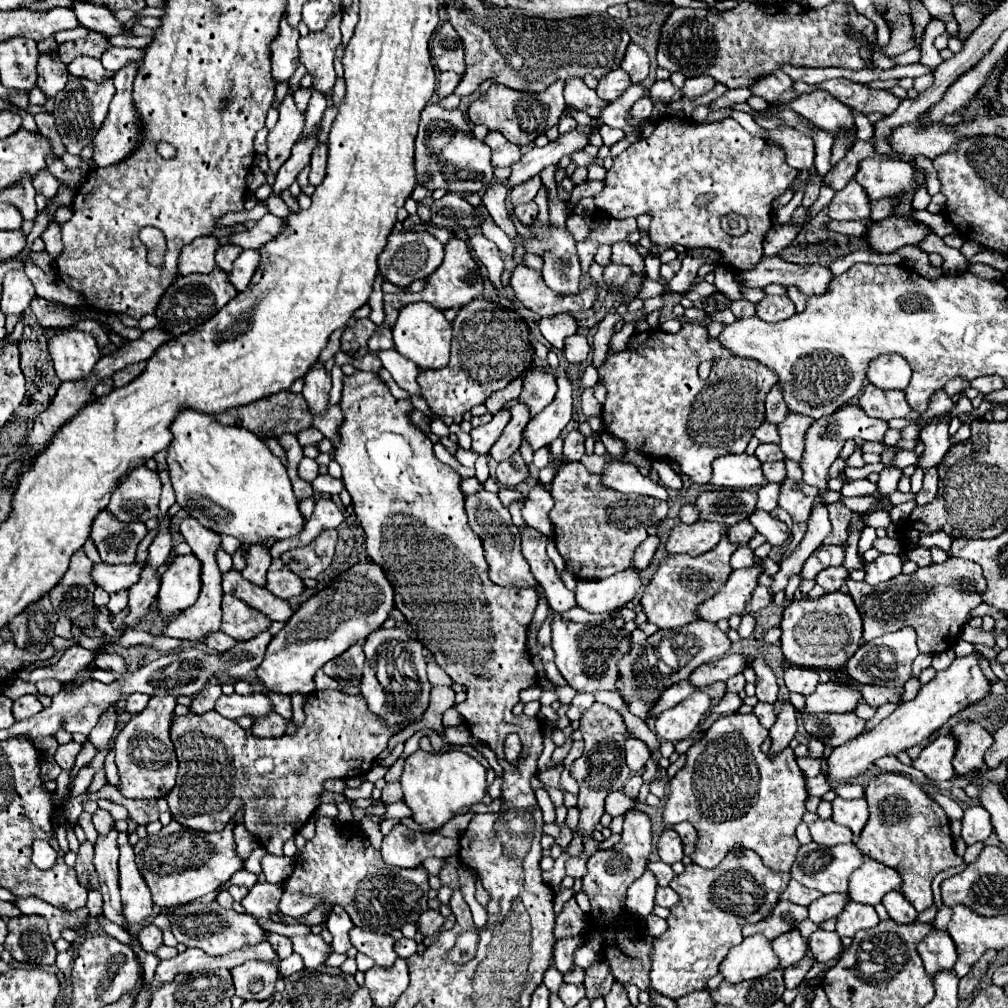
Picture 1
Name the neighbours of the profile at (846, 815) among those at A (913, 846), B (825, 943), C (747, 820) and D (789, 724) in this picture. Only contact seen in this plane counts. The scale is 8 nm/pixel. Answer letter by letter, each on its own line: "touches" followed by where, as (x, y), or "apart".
A: touches (867, 818)
B: apart
C: apart
D: apart

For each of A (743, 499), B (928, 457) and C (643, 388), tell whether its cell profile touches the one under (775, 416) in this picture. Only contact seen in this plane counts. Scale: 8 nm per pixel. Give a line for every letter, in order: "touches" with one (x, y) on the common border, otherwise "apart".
A: apart
B: apart
C: touches (765, 398)

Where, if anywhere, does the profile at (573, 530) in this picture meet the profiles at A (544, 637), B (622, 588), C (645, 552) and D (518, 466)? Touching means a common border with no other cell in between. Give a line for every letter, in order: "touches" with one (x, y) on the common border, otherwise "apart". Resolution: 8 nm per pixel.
A: apart
B: touches (604, 577)
C: touches (635, 550)
D: apart

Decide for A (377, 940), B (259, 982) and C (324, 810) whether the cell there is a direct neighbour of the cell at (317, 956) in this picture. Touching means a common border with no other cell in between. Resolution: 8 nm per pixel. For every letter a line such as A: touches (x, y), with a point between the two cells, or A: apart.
A: apart
B: apart
C: apart

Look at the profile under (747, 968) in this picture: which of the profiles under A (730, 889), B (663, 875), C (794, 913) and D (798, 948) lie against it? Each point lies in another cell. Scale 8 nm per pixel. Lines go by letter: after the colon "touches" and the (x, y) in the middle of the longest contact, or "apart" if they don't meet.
A: touches (727, 953)
B: apart
C: touches (760, 934)
D: touches (775, 953)

